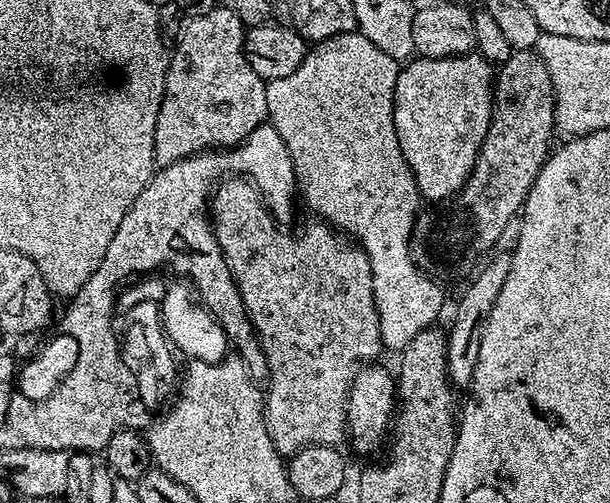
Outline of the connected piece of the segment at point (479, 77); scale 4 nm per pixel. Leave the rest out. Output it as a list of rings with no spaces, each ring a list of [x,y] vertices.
[[[476,51],[459,57],[440,59],[415,56],[399,68],[394,92],[396,139],[416,179],[418,196],[423,202],[442,201],[450,196],[453,198],[469,179],[480,147],[484,143],[484,135],[488,135],[494,110],[495,80],[496,73],[490,62],[485,61]]]

